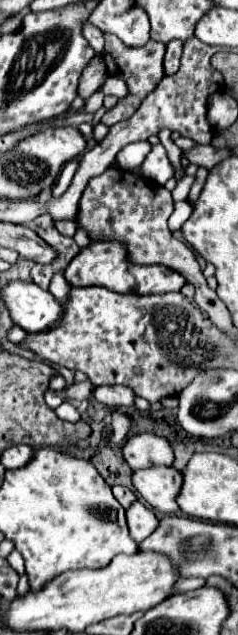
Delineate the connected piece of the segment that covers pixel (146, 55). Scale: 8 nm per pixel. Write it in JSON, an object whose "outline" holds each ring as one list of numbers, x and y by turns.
{"outline":[[105,34,105,64,107,64,107,70,111,76,117,76,117,78,123,78,129,86,129,98,121,98,117,102,117,106,113,106,111,110,105,112,103,116,103,124,105,126,111,126,111,124,117,124,125,118,131,118,133,112,137,110,137,106,141,104,141,100,153,92,157,88,157,84,161,82,161,78,165,76,163,74,163,56,165,56,165,44,161,42,155,42,155,40,149,40,145,46,139,46,139,48,129,48,125,46,117,36,113,34]]}

